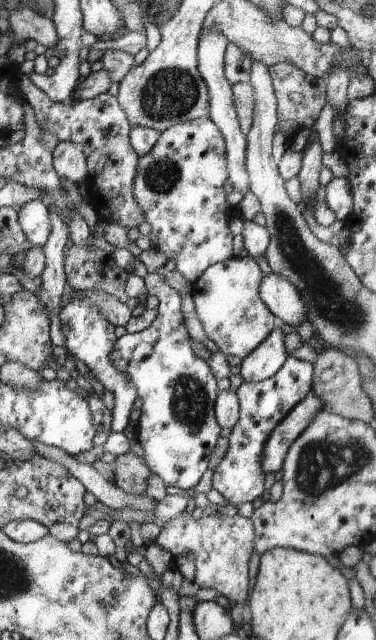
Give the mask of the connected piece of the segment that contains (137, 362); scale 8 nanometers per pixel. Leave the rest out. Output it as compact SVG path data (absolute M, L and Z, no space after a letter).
M156 272L149 273L143 280L148 296L159 298L157 318L146 330L118 338L110 352L110 361L120 373L127 375L137 391L137 398L144 403L140 419L136 422L136 441L144 449L142 460L166 486L182 490L194 489L200 483L204 472L209 469L208 458L221 438L222 428L215 418L215 401L219 394L217 379L210 369L208 360L198 358L192 350L192 338L184 325L179 292L172 289Z

